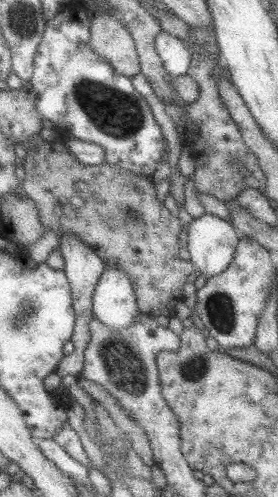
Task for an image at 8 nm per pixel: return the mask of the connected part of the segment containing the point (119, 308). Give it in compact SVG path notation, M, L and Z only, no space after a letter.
M105 264L91 297L93 315L109 331L125 329L139 317L129 277L113 265Z

